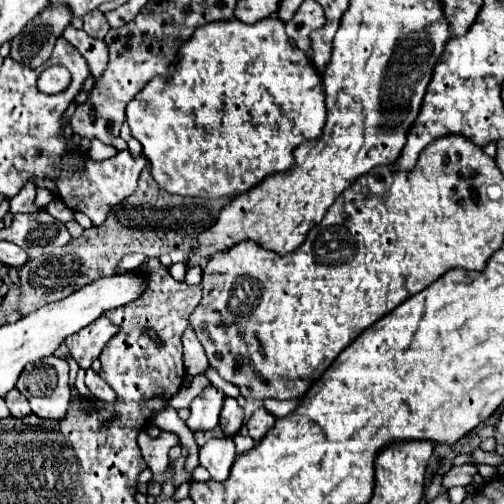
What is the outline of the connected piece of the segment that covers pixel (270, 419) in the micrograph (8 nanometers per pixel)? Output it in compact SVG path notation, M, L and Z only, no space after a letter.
M258 408L250 420L246 422L246 428L248 428L248 434L258 442L264 438L264 434L274 426L276 418L270 414L270 412L264 412L264 408Z

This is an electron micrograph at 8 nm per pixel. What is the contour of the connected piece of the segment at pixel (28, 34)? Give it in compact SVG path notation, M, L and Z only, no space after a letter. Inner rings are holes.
M64 4L44 8L44 12L30 20L24 32L12 40L10 58L26 68L40 68L50 58L56 38L62 36L62 30L68 24L70 12Z

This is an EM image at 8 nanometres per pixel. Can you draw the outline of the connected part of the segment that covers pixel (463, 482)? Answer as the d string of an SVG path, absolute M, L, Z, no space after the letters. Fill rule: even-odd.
M462 464L462 466L456 466L450 472L446 472L442 484L446 488L452 488L452 486L468 486L476 474L478 474L478 466L476 464Z

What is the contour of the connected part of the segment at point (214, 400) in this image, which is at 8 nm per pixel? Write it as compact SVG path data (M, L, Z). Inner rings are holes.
M208 388L204 390L200 396L196 396L192 400L192 414L186 420L188 428L196 434L196 432L206 432L218 426L218 416L220 416L220 408L222 408L222 400L224 400L224 392L218 388Z

